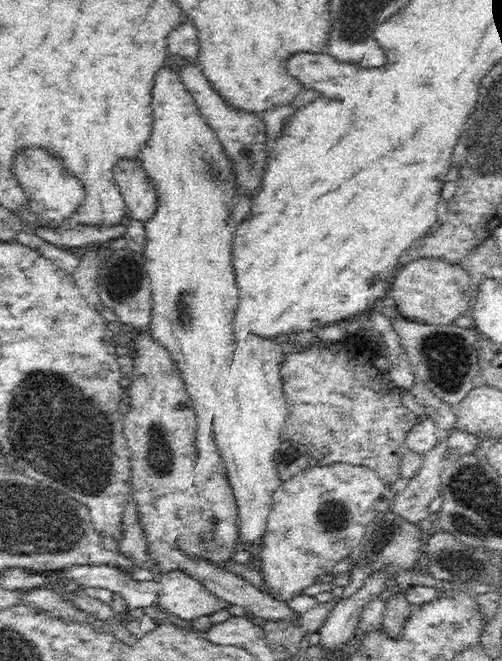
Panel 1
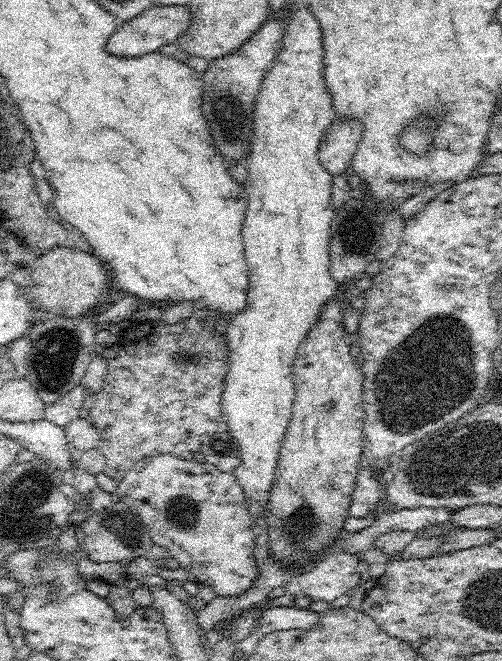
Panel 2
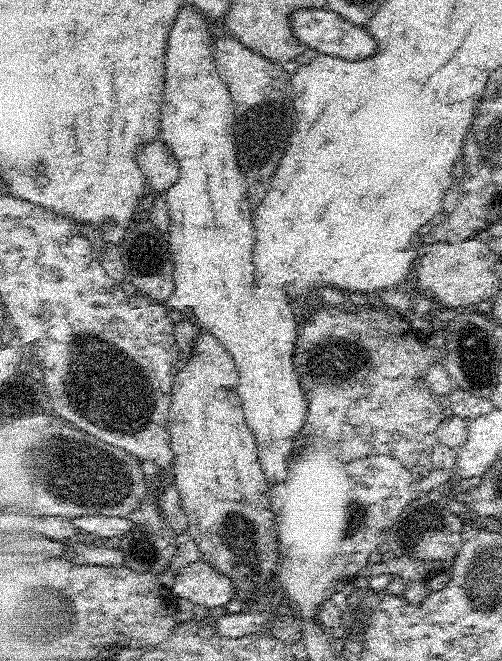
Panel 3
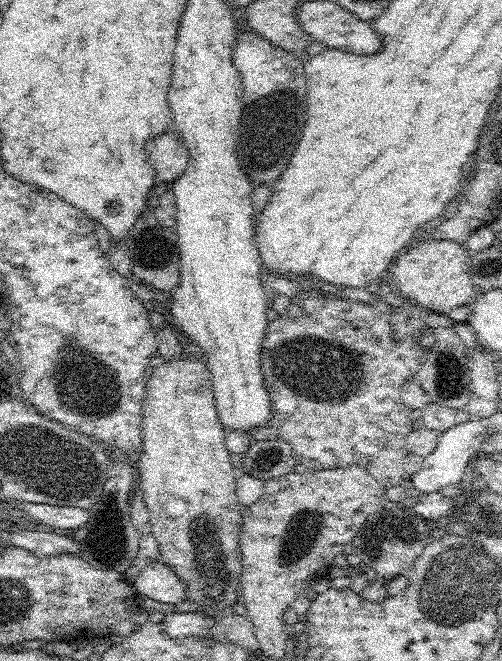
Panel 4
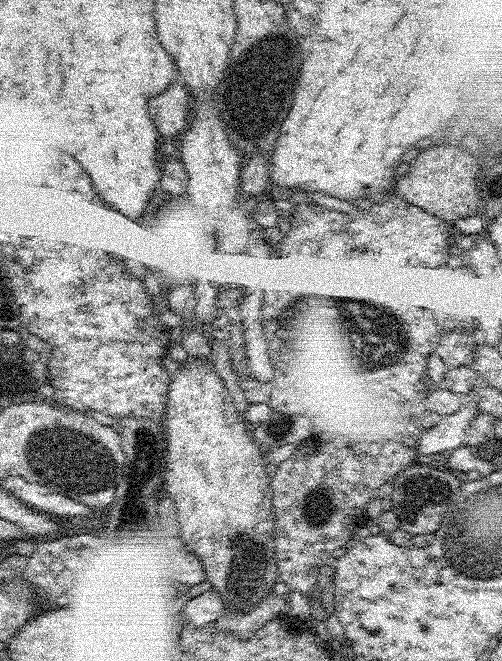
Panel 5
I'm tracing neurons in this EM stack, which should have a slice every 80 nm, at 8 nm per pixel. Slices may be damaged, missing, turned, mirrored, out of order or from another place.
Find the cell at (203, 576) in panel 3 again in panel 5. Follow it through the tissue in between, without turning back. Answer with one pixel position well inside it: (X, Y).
(185, 567)

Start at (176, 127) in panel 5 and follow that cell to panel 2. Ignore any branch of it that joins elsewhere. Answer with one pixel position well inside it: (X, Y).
(339, 140)

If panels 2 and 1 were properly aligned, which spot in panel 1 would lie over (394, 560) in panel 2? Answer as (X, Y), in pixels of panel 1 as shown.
(104, 616)

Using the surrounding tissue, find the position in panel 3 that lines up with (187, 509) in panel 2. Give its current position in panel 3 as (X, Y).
(349, 507)

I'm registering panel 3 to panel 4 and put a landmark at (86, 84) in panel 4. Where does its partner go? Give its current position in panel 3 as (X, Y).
(76, 101)

